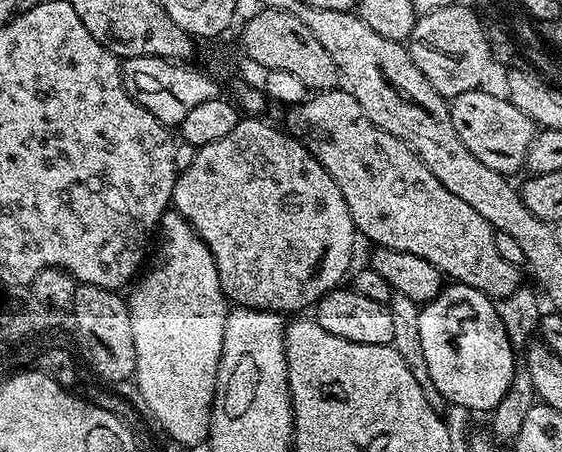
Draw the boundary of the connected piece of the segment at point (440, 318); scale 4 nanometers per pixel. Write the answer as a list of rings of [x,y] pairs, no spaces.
[[[452,282],[433,300],[423,303],[418,315],[423,367],[437,392],[449,405],[468,408],[474,414],[488,414],[494,410],[511,387],[517,359],[493,299],[471,286]]]

